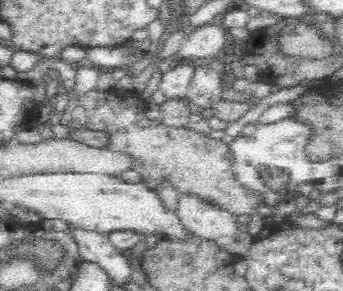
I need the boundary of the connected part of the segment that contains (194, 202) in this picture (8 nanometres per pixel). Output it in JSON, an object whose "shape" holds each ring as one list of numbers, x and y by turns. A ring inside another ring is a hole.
{"shape":[[178,192,175,213,184,226,202,239,215,240,238,232,236,215,207,202,198,194]]}

